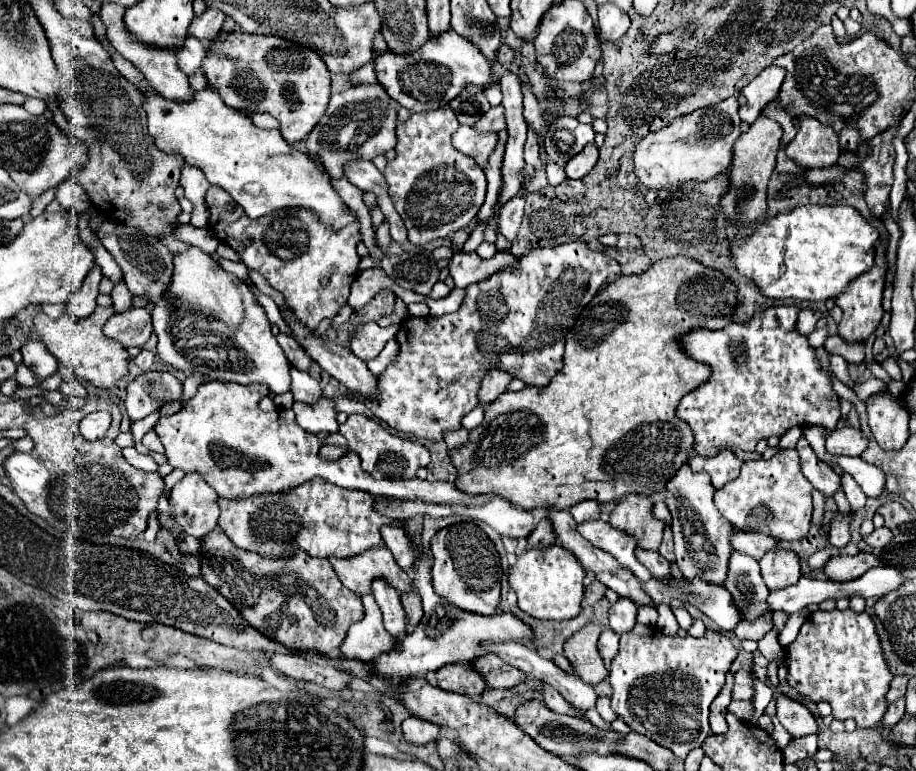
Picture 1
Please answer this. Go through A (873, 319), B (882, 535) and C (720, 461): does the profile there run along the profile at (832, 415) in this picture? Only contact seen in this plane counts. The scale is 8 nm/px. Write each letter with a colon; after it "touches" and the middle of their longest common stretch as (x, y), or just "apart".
A: apart
B: apart
C: touches (715, 453)

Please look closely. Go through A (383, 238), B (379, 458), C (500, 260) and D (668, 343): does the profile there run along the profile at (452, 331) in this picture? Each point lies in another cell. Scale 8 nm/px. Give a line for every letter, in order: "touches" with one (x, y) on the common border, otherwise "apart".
A: apart
B: touches (394, 431)
C: touches (494, 274)
D: touches (564, 347)

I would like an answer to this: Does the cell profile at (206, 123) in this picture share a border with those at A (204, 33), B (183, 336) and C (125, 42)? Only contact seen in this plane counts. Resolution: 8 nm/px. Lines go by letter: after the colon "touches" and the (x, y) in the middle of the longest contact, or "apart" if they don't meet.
A: apart
B: apart
C: touches (164, 96)

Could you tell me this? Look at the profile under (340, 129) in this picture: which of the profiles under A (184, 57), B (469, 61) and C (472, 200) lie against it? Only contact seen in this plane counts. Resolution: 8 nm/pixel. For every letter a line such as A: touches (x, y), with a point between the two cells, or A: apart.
A: apart
B: touches (388, 94)
C: touches (396, 134)

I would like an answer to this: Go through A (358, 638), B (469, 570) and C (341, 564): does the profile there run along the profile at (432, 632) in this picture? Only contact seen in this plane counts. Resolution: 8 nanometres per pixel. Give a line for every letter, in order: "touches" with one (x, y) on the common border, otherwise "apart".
A: touches (387, 652)
B: touches (452, 603)
C: touches (412, 580)

